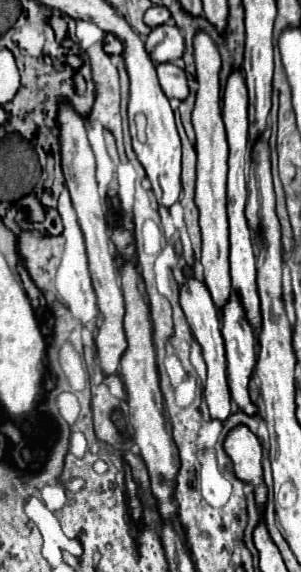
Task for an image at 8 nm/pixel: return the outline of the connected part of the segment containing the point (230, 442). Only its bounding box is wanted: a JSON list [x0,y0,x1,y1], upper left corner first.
[223,425,267,511]

